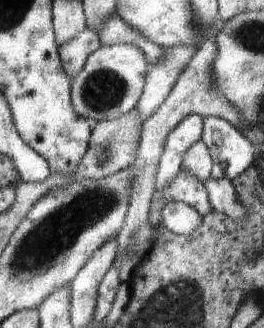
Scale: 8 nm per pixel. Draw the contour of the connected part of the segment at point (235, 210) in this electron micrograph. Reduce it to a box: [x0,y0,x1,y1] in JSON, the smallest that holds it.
[205,177,248,220]

